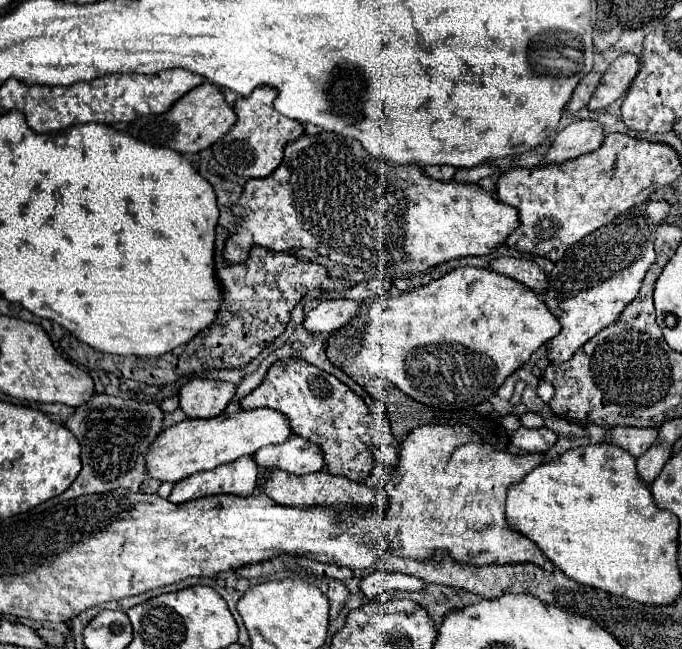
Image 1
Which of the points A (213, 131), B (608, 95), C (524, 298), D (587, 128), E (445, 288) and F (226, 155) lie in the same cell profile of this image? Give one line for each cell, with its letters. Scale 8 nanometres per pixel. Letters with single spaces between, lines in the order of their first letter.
A
B
C E
D
F

